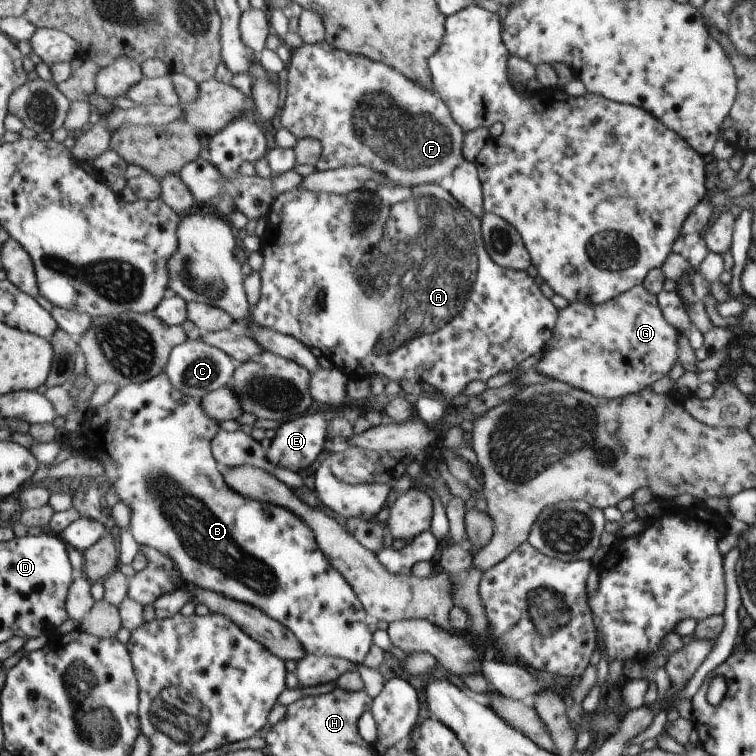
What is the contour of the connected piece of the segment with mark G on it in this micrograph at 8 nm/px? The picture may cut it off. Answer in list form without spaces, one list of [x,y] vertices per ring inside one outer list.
[[[639,284],[603,304],[569,302],[560,310],[556,326],[553,326],[552,338],[549,338],[545,352],[539,354],[540,358],[533,367],[537,374],[549,378],[549,381],[568,384],[595,398],[613,400],[628,397],[639,393],[641,388],[647,388],[669,372],[677,358],[675,338],[675,330],[663,318],[657,306],[656,295],[649,294],[649,290]]]

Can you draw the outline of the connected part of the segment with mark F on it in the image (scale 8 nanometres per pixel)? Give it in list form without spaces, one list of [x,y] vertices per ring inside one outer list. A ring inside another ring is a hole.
[[[317,42],[317,44],[307,44],[301,46],[296,51],[292,51],[291,60],[288,67],[287,75],[287,92],[285,104],[280,112],[280,120],[282,126],[290,130],[298,139],[311,138],[319,141],[321,144],[321,154],[315,163],[315,170],[326,171],[333,170],[342,166],[361,165],[371,168],[373,172],[383,174],[390,183],[403,185],[406,187],[414,187],[415,185],[424,185],[425,183],[440,184],[445,178],[450,176],[453,168],[457,166],[459,158],[461,158],[461,142],[463,142],[463,130],[453,122],[452,113],[445,106],[444,102],[436,94],[431,94],[425,87],[419,86],[412,79],[405,78],[405,75],[399,74],[393,68],[385,66],[380,62],[373,62],[365,56],[337,50],[330,43]]]

